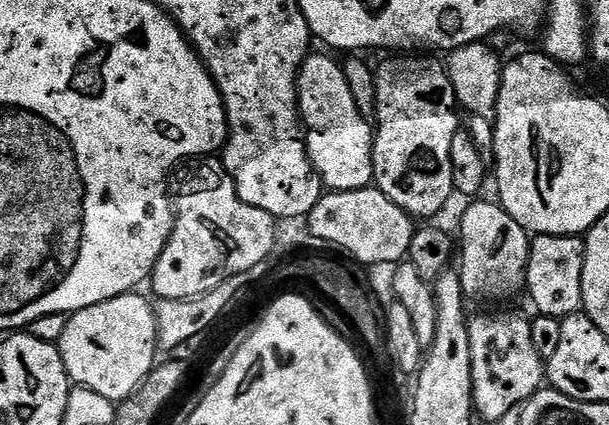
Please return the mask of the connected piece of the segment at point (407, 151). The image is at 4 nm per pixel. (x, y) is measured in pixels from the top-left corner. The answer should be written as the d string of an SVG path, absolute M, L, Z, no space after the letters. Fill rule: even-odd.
M401 53L397 59L385 59L381 64L376 64L375 74L377 76L377 114L375 116L375 134L373 136L373 183L377 188L385 194L391 201L395 201L395 205L399 205L399 209L403 209L408 215L412 215L414 220L429 221L432 215L437 215L449 203L449 198L454 198L453 189L453 170L451 169L451 141L457 136L459 130L459 119L457 123L457 111L459 112L459 104L453 86L449 80L449 73L444 62L441 63L437 59L420 59L417 53Z

